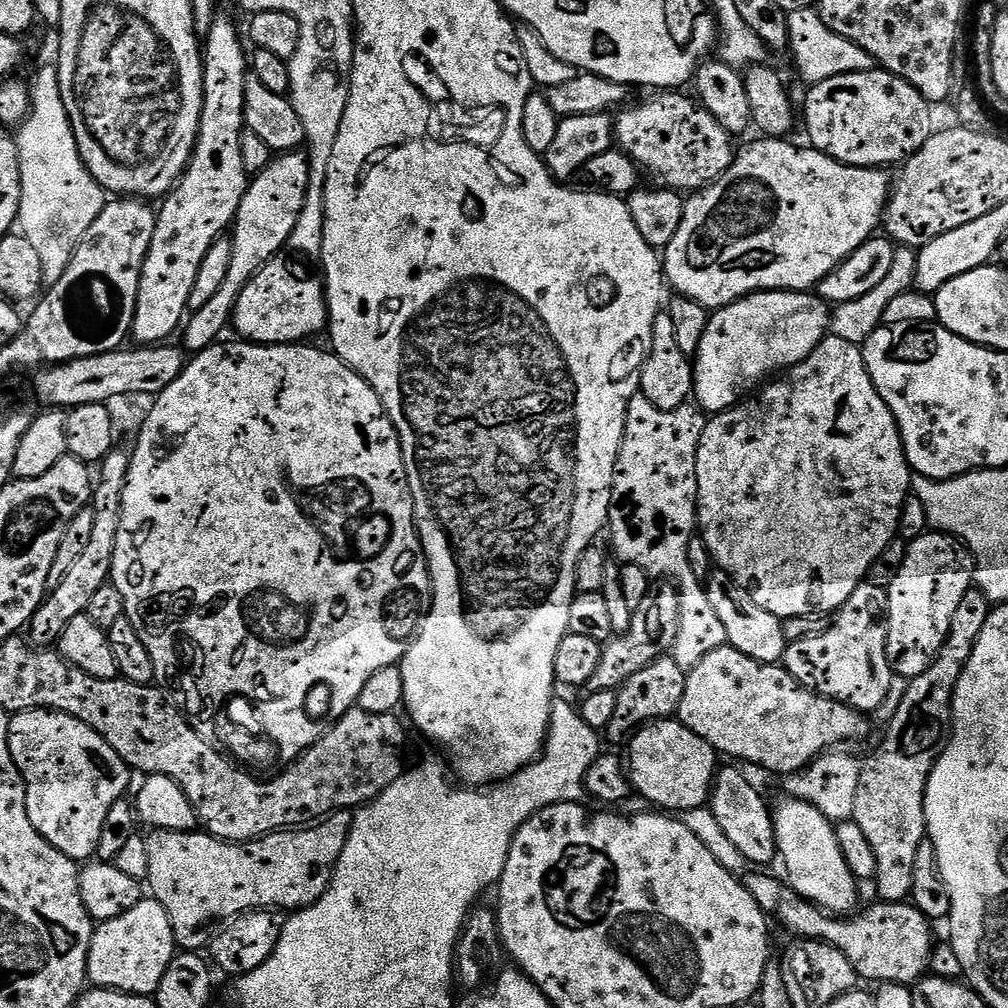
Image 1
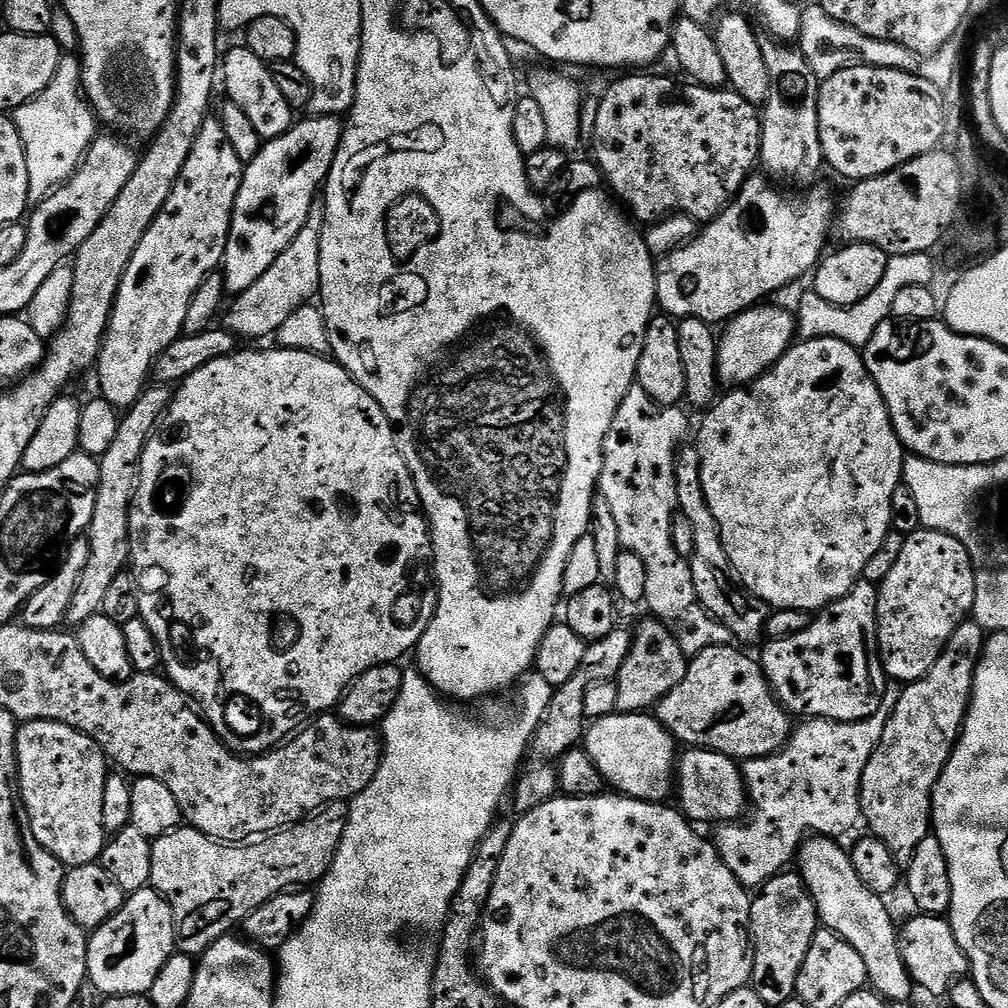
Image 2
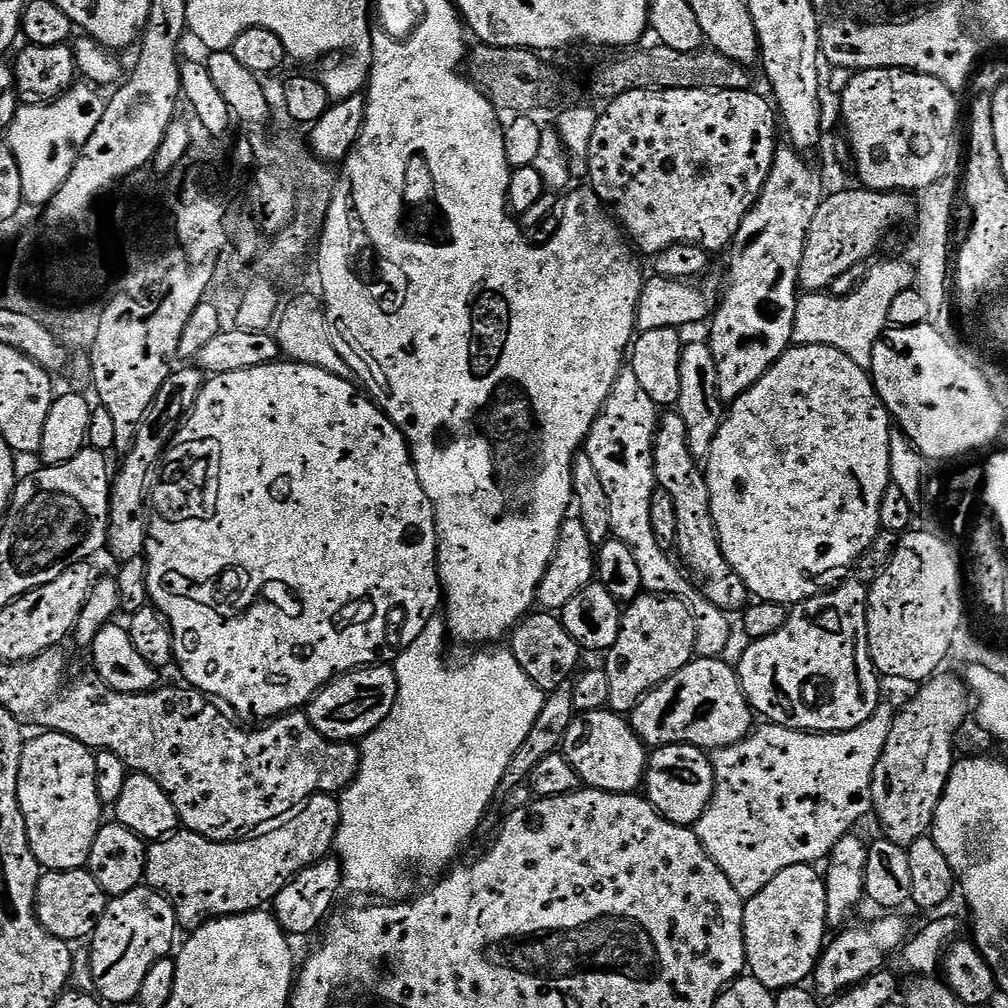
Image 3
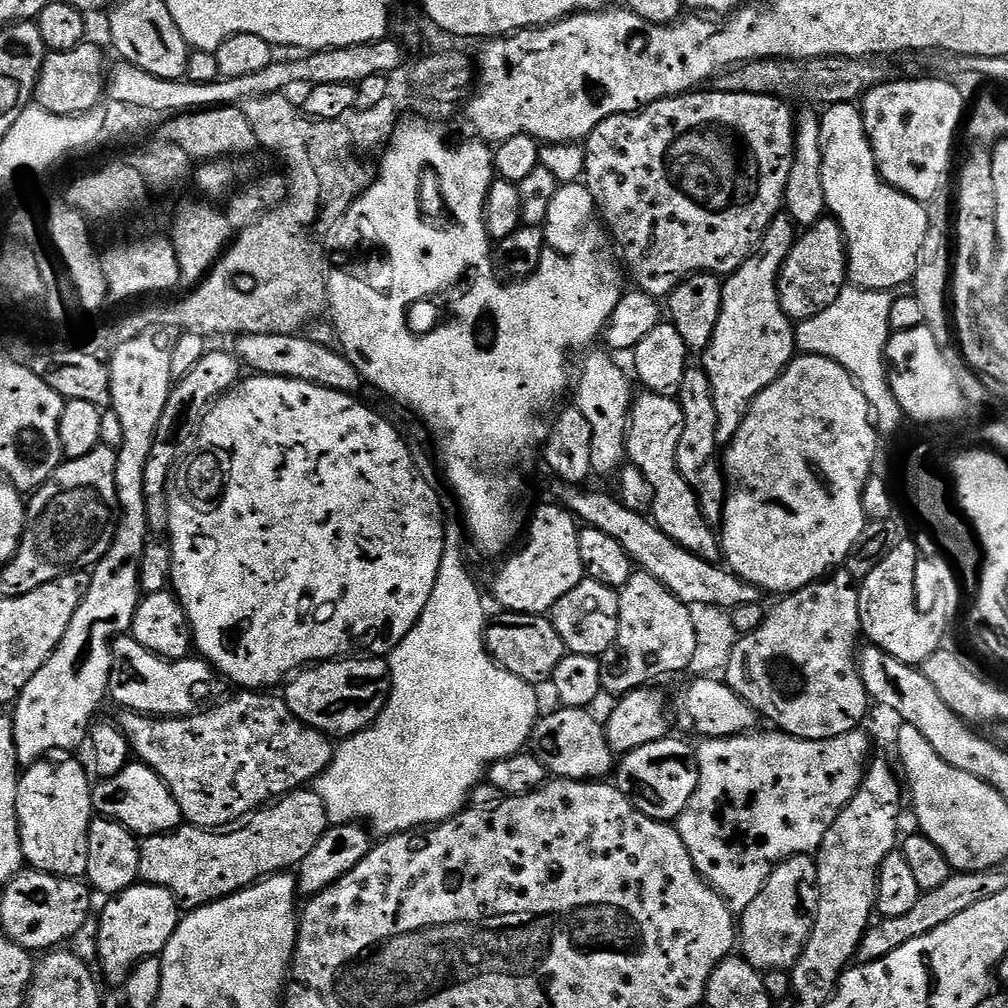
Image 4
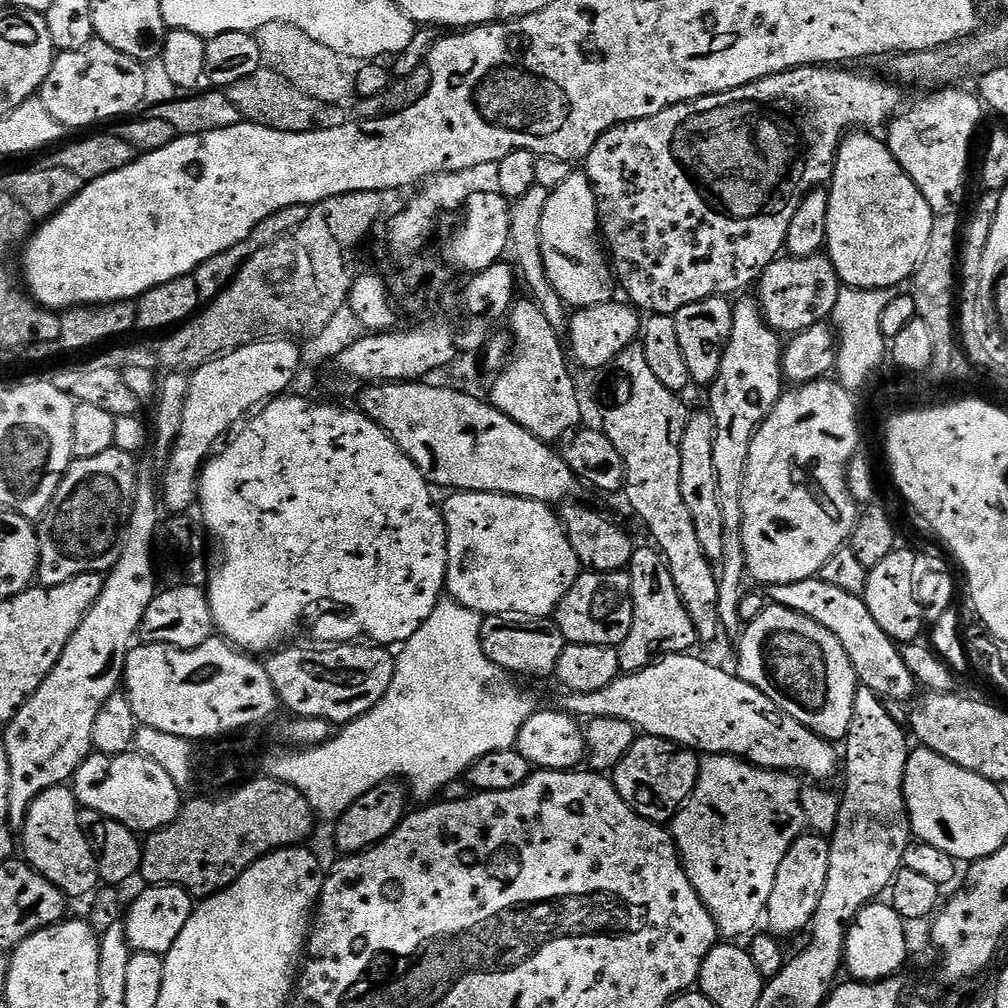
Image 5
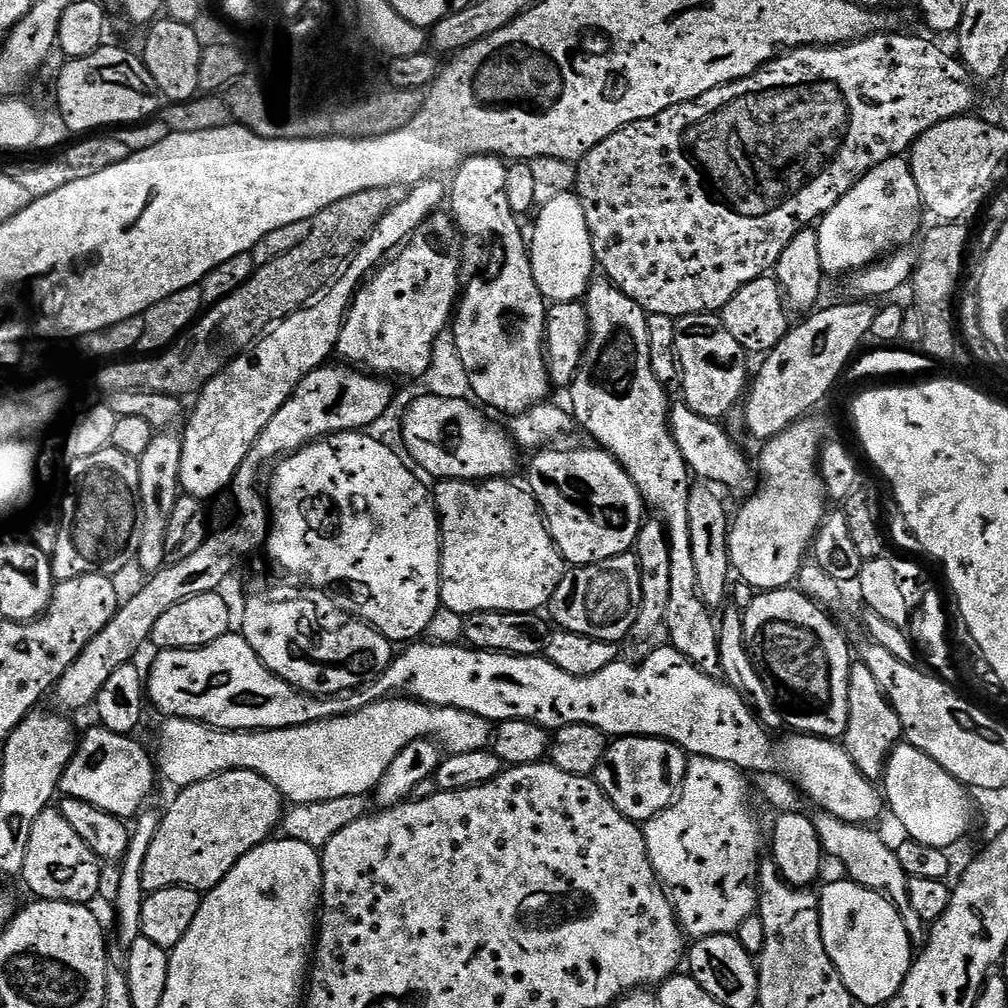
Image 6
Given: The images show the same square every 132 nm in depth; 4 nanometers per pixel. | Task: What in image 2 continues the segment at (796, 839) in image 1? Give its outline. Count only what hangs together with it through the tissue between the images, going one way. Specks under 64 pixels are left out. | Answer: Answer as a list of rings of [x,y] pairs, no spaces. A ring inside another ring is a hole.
[[[812,836],[800,845],[798,853],[798,875],[804,880],[804,886],[812,896],[812,901],[816,904],[816,915],[819,923],[823,927],[829,928],[834,934],[838,934],[854,950],[858,950],[858,955],[862,957],[862,962],[866,962],[866,974],[871,991],[876,992],[889,1002],[895,1000],[908,1000],[914,993],[914,985],[906,966],[902,962],[900,954],[900,938],[898,935],[898,924],[892,921],[892,916],[888,913],[885,897],[875,896],[870,889],[864,885],[862,878],[858,878],[858,870],[854,870],[852,857],[847,851],[839,848],[835,839],[827,836]]]

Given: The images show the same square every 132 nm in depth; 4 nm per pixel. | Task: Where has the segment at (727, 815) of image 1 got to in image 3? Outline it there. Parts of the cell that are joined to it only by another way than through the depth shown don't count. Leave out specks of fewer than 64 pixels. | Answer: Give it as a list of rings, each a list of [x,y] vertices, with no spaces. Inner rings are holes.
[[[666,744],[649,755],[643,782],[643,787],[648,788],[646,799],[670,822],[696,825],[712,800],[715,785],[712,761],[703,748],[695,748],[692,744]]]

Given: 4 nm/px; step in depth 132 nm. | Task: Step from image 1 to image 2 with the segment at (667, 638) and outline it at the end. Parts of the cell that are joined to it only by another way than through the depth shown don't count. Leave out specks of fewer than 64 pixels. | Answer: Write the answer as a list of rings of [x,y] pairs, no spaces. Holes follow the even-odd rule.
[[[618,626],[610,630],[606,638],[598,638],[588,644],[586,654],[582,654],[582,666],[574,670],[574,678],[570,678],[570,682],[553,691],[552,701],[546,706],[542,718],[536,722],[530,741],[530,756],[532,754],[534,759],[540,760],[536,762],[555,762],[583,741],[586,721],[582,701],[586,698],[586,690],[590,690],[590,686],[598,686],[598,682],[615,681],[622,670],[622,662],[626,662],[626,654],[630,654],[632,649],[632,638],[631,631],[627,632],[624,626]]]

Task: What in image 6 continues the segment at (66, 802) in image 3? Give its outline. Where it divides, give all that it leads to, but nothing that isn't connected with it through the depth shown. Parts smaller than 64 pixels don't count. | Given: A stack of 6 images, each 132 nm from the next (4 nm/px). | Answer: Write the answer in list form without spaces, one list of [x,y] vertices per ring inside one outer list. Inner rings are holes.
[[[49,806],[45,812],[38,814],[34,827],[30,829],[30,846],[26,846],[22,873],[22,881],[33,892],[33,897],[91,905],[98,896],[101,865],[90,846],[78,838],[74,826],[62,818],[59,807]]]

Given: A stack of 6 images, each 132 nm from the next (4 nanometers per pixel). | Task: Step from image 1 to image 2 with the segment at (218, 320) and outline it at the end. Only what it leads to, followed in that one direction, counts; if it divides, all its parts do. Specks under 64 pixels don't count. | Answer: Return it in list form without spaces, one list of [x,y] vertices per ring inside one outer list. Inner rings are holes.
[[[337,116],[307,119],[297,121],[286,134],[265,141],[259,154],[245,165],[222,265],[224,287],[229,295],[237,296],[249,289],[294,240],[327,181],[344,135],[344,124]]]

